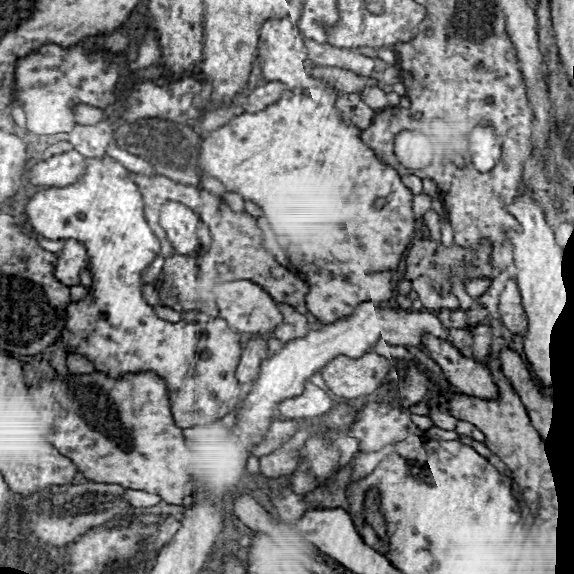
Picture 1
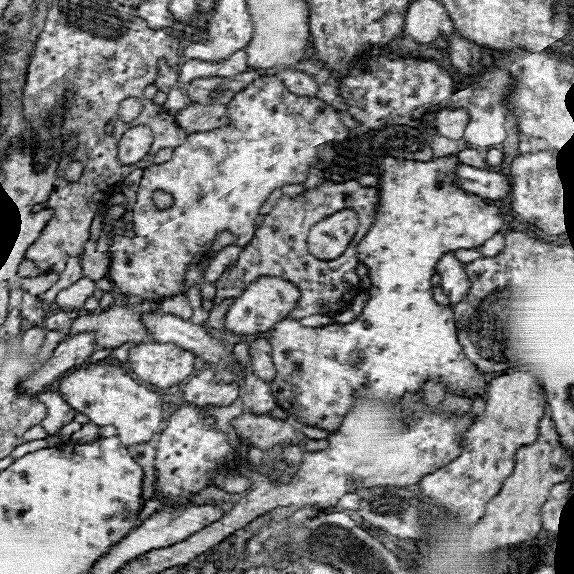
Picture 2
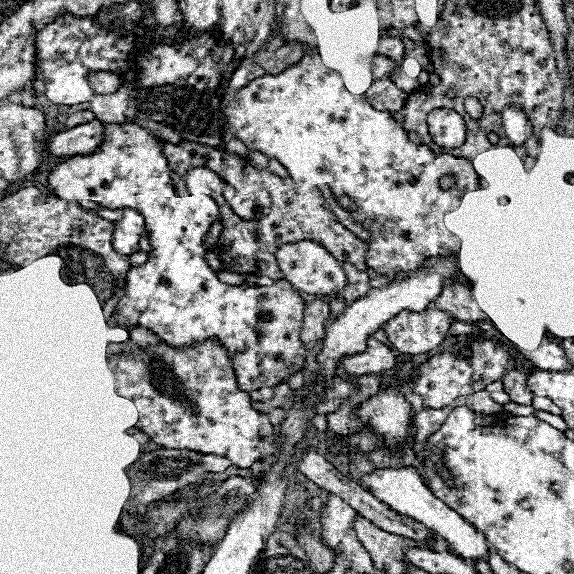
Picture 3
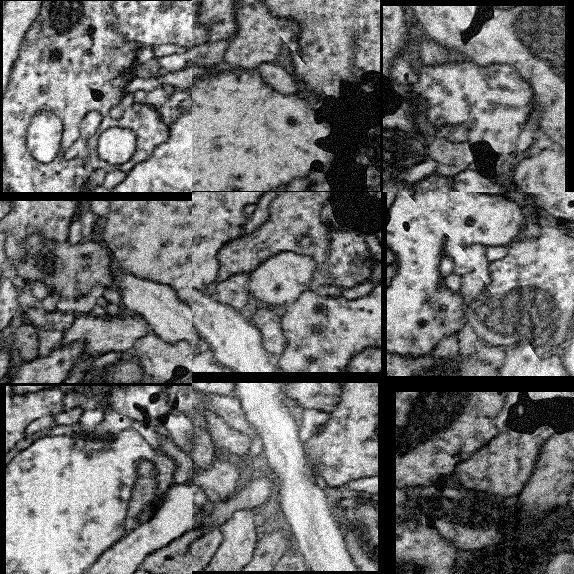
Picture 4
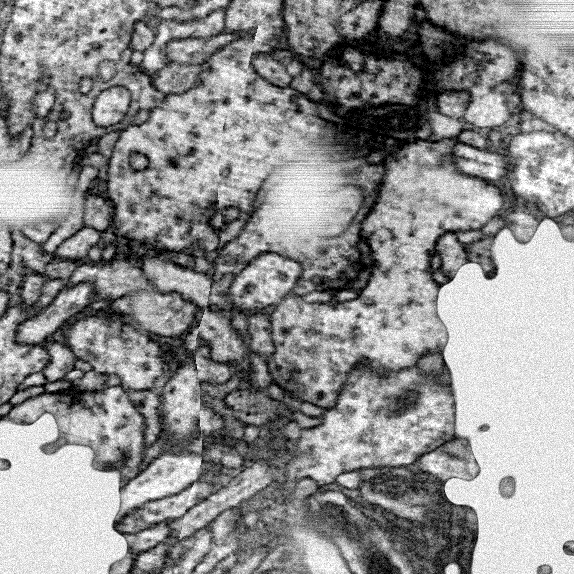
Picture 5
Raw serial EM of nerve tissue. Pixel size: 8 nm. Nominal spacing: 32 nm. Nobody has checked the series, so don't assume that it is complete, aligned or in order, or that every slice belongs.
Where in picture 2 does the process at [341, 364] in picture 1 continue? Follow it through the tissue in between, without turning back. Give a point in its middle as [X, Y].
[165, 364]

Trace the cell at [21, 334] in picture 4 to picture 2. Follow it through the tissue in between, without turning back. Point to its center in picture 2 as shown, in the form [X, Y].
[30, 342]

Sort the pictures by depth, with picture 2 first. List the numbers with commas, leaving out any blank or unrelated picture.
2, 5, 3, 1, 4

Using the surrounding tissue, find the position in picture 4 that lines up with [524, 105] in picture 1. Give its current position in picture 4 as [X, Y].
[8, 92]

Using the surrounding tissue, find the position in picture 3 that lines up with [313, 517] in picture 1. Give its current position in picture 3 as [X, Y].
[383, 474]

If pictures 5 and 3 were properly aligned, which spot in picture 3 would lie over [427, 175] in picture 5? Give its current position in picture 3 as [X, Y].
[124, 155]

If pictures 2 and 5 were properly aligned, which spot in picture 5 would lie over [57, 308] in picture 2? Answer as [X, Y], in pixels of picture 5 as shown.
[60, 255]

